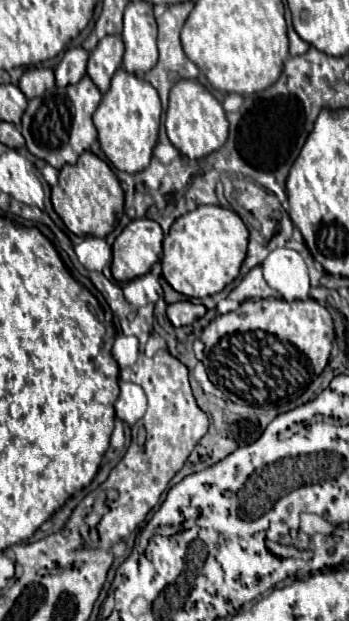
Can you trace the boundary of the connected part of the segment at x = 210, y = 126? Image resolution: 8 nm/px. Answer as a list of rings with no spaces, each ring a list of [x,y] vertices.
[[[179,80],[169,94],[169,108],[165,120],[171,144],[187,158],[203,158],[219,150],[228,138],[229,122],[221,102],[197,80]]]

